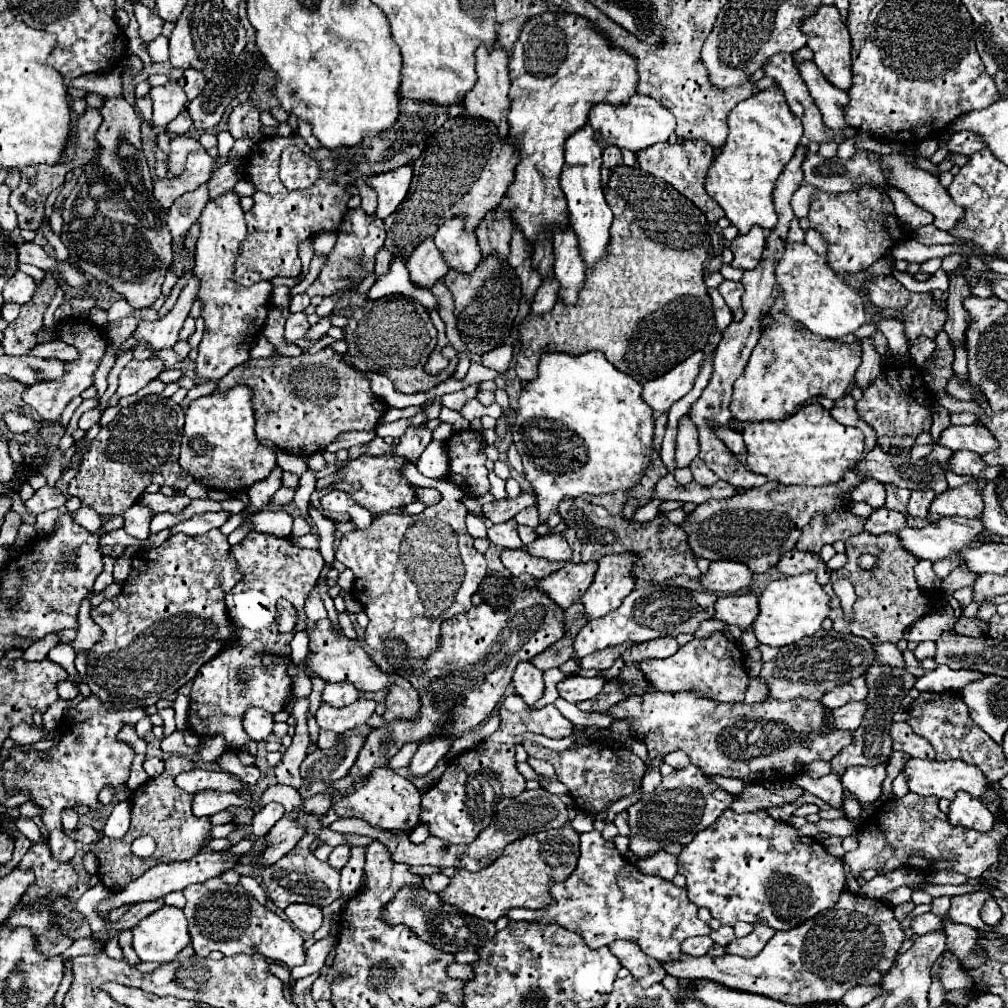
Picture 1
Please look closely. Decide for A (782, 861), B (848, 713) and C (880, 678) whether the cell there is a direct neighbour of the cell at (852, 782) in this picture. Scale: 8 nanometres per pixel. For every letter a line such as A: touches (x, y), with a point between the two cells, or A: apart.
A: apart
B: apart
C: touches (863, 766)

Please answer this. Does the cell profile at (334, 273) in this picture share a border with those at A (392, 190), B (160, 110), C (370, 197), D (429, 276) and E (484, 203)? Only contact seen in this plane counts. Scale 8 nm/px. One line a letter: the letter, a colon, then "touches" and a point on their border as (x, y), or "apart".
A: touches (379, 217)
B: apart
C: touches (366, 212)
D: apart
E: touches (384, 233)

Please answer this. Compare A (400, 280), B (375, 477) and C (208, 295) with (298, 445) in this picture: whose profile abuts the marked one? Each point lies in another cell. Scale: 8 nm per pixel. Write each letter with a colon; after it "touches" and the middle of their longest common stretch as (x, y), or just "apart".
A: apart
B: apart
C: touches (233, 368)

